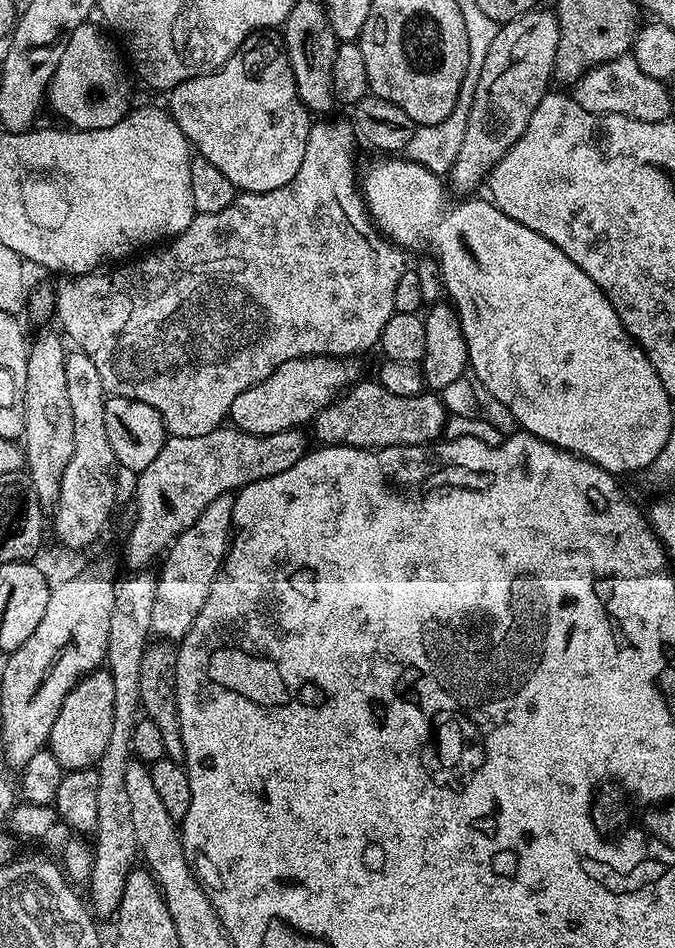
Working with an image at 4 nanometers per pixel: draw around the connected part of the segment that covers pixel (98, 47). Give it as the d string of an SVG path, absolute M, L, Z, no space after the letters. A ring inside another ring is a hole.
M89 22L78 26L62 45L62 58L48 84L47 107L52 107L65 125L85 132L114 126L130 111L128 76L112 49L112 44Z

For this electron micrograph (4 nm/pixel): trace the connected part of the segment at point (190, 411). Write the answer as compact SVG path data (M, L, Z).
M347 119L344 120L332 120L329 124L313 123L309 127L302 166L298 166L298 174L294 174L294 178L290 178L286 186L278 186L278 190L269 192L240 192L234 203L226 206L226 210L218 210L214 214L197 214L190 226L186 226L186 230L182 230L161 247L165 247L161 252L152 252L141 260L133 259L131 262L109 267L112 268L109 272L93 270L83 276L61 279L60 288L55 289L55 319L60 319L59 327L63 335L69 341L72 339L76 343L73 345L84 352L90 362L94 362L108 396L125 396L154 406L165 429L173 436L210 434L225 423L226 417L232 411L234 398L238 398L242 390L274 374L274 370L282 366L282 362L290 362L303 356L356 358L359 357L359 352L366 348L375 349L379 345L382 326L390 322L393 312L396 311L394 289L398 287L398 278L402 278L406 270L405 253L391 240L380 235L364 207L362 188L358 183L358 168L356 172L356 160L352 157L354 128Z

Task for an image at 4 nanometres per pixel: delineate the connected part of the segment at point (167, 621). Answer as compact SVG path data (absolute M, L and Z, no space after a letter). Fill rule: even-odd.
M228 494L214 498L206 510L202 510L198 522L176 537L167 549L163 557L164 565L156 576L152 615L152 632L160 635L157 637L161 641L183 640L190 626L194 626L194 618L198 618L202 606L206 606L212 583L224 567L224 558L228 555L230 537L234 532L232 502L233 497Z

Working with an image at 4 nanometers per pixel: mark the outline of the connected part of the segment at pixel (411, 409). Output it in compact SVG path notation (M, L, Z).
M375 379L366 380L353 384L316 415L314 429L321 445L375 450L431 444L441 439L446 409L439 395L428 390L418 396L390 394Z

